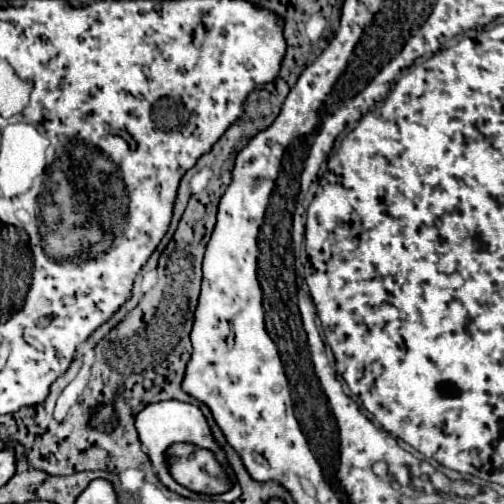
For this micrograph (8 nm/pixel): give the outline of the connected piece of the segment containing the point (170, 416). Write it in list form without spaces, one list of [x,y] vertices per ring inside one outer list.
[[[165,400],[165,402],[157,402],[157,404],[149,404],[145,406],[139,414],[137,414],[137,420],[135,420],[135,428],[139,432],[139,438],[141,438],[141,444],[147,448],[147,454],[153,462],[153,468],[157,472],[157,476],[161,478],[161,482],[175,490],[177,494],[181,496],[191,496],[191,490],[183,490],[183,486],[179,486],[171,474],[167,474],[167,446],[171,446],[174,443],[190,443],[198,447],[206,448],[212,451],[215,455],[217,462],[220,462],[224,468],[226,474],[230,474],[230,466],[227,463],[227,458],[224,450],[221,450],[213,436],[211,436],[211,430],[209,430],[209,424],[203,416],[203,412],[195,406],[195,404],[187,404],[187,402],[179,402],[179,400]]]

